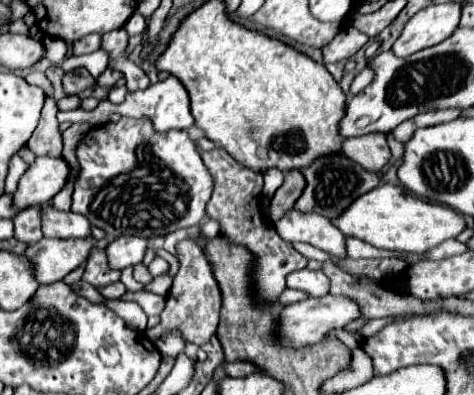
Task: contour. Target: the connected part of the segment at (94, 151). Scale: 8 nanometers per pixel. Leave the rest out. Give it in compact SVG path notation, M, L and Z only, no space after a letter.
M120 118L118 122L90 128L76 146L76 158L80 164L80 174L74 184L72 212L84 214L94 226L102 228L112 238L118 238L122 234L144 238L166 236L180 228L200 226L206 216L204 208L212 196L214 178L202 162L200 148L184 130L170 130L162 134L154 130L152 122Z

